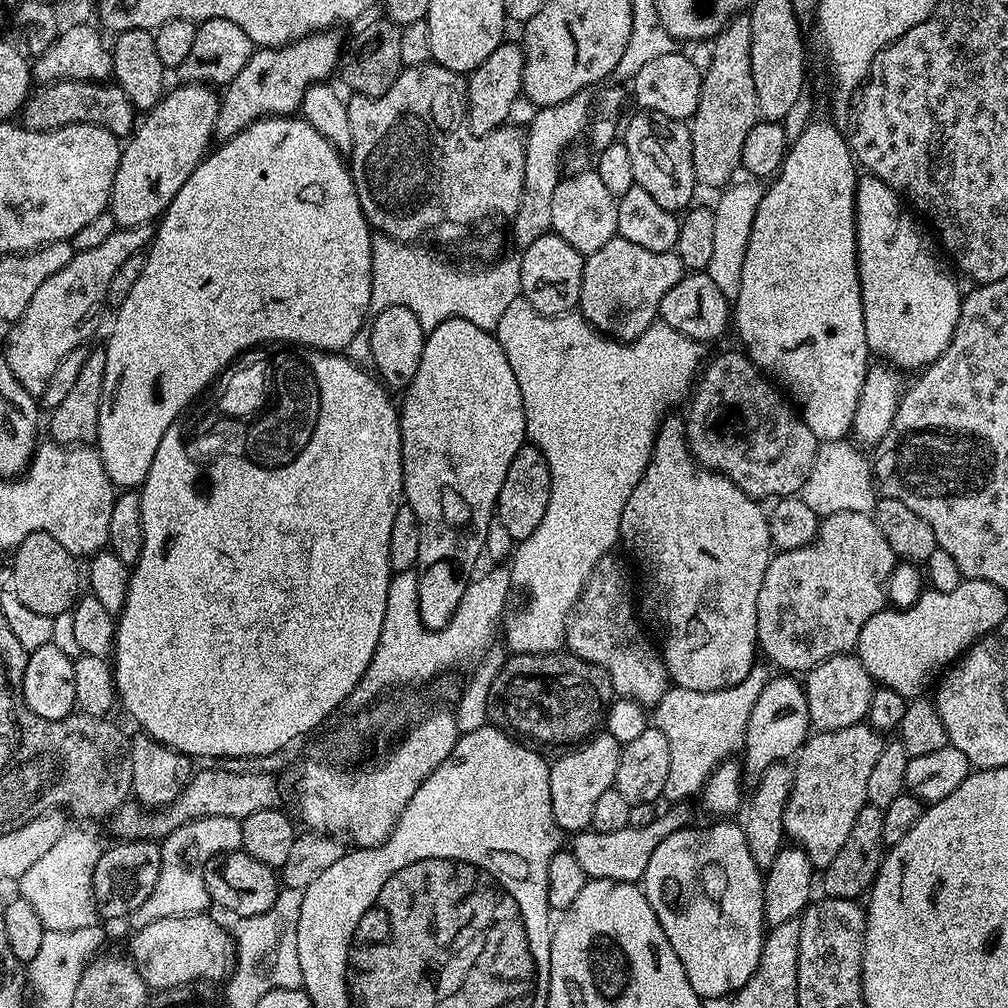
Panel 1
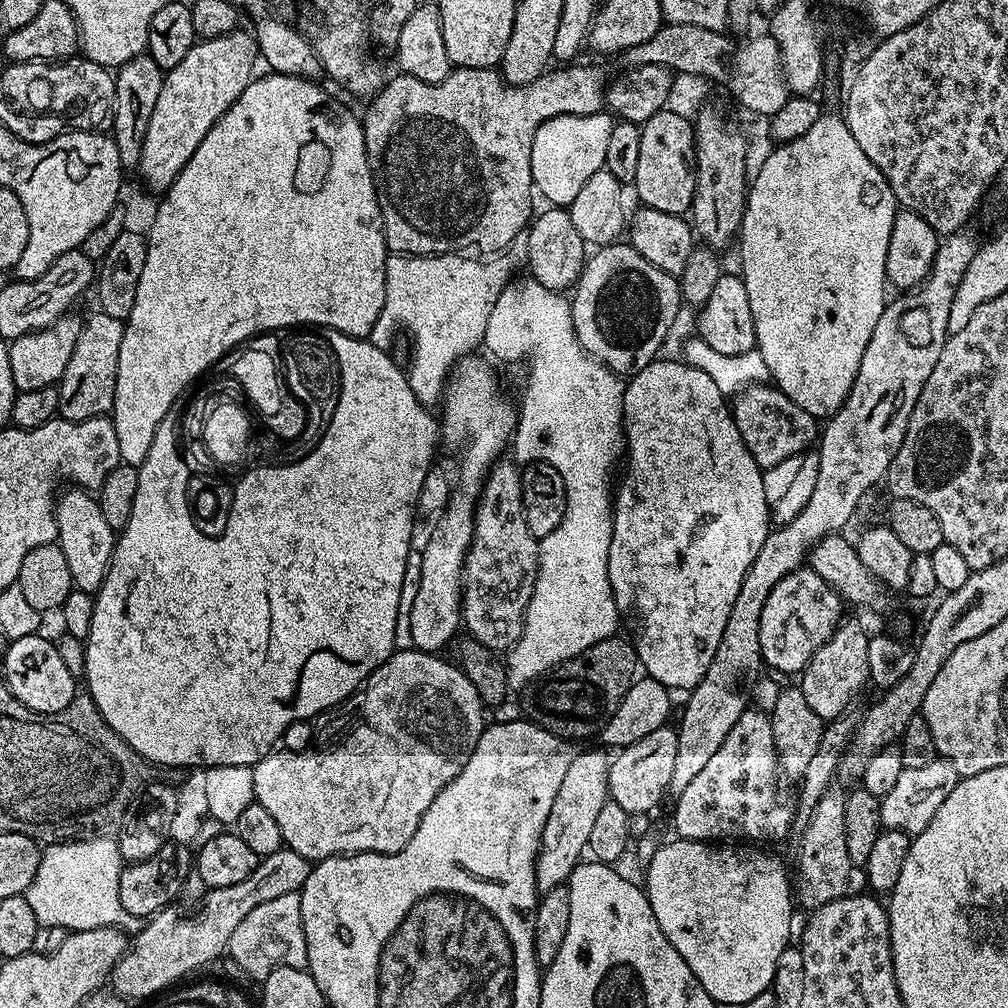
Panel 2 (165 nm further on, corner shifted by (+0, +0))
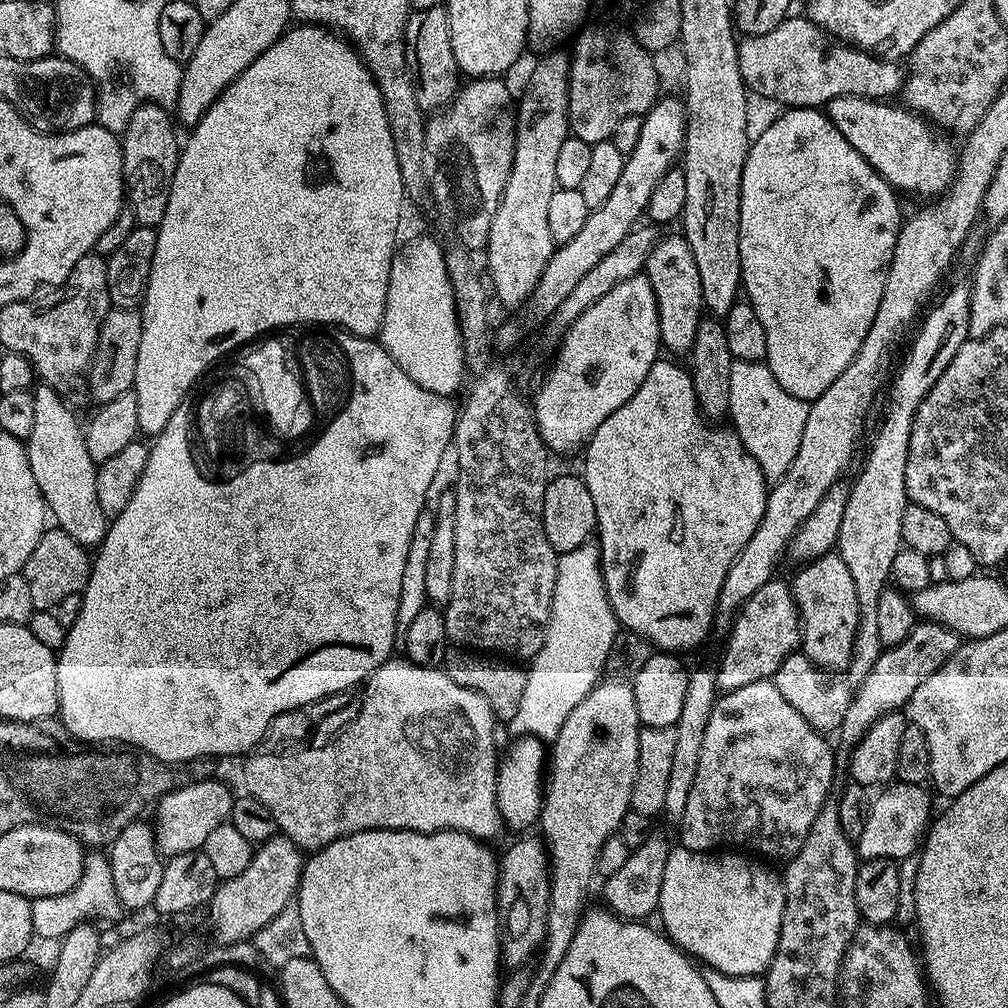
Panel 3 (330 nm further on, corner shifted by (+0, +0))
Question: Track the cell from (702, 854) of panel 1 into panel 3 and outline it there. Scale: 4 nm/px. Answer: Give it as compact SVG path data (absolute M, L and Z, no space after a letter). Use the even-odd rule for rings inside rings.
M679 846L666 858L658 909L663 931L677 948L713 972L758 976L774 958L784 913L784 881L759 862L764 863L732 850L695 852Z

